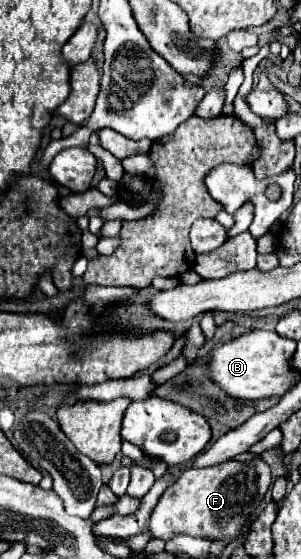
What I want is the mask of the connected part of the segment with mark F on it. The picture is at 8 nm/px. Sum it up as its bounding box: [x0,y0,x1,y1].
[150,459,270,541]

